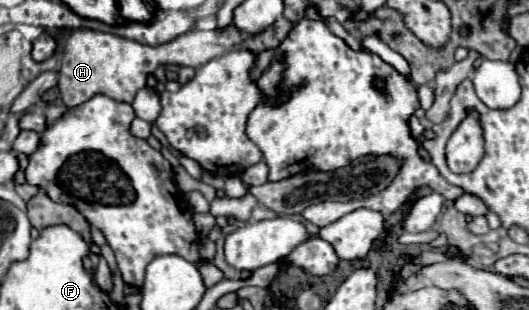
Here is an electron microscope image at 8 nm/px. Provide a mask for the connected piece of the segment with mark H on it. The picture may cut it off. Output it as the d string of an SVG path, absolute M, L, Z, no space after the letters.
M230 24L214 30L190 30L176 40L162 46L144 46L134 40L126 40L116 34L106 34L90 28L62 30L56 36L60 46L60 98L66 106L78 106L90 100L94 94L106 94L118 102L132 102L136 92L146 86L148 76L162 64L178 64L200 68L212 58L220 58L224 52L232 52L242 44L242 32Z

